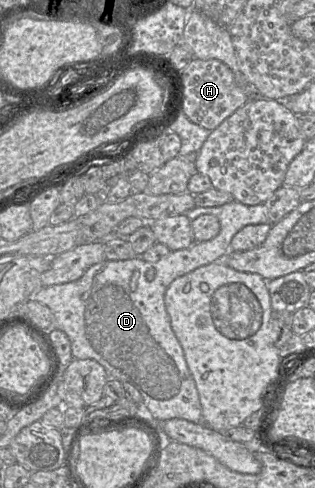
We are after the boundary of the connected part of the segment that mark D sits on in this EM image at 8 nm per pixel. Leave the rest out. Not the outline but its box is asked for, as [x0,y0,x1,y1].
[31,201,269,423]

